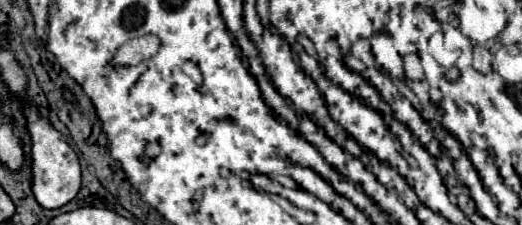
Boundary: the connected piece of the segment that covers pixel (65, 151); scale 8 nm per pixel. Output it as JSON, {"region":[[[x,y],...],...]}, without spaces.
{"region":[[[25,103],[27,119],[29,119],[29,133],[33,139],[33,193],[45,209],[57,209],[69,203],[81,187],[81,167],[75,151],[61,139],[61,133],[53,129],[53,125],[37,113],[37,109]]]}

